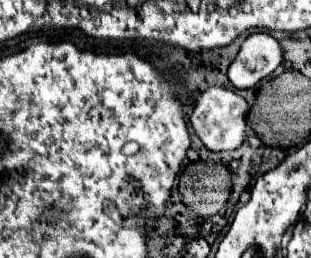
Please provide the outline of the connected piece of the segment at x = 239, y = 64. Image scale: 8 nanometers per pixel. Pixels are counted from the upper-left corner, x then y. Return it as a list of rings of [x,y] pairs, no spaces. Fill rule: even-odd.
[[[269,33],[249,35],[233,63],[229,65],[229,81],[235,89],[249,89],[271,75],[281,63],[281,45]]]

